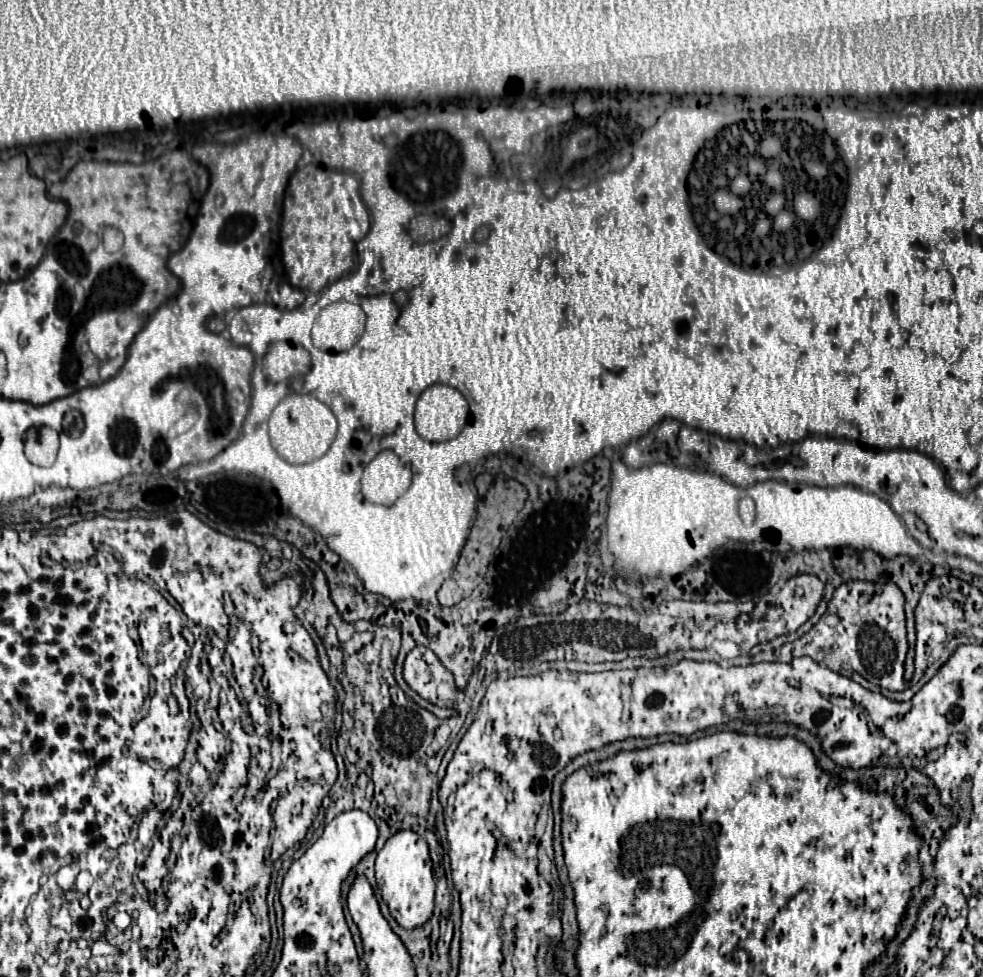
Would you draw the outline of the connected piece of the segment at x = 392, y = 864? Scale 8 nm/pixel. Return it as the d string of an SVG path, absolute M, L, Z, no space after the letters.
M412 830L396 832L376 858L376 884L392 918L406 930L426 924L434 914L434 876L428 844Z

